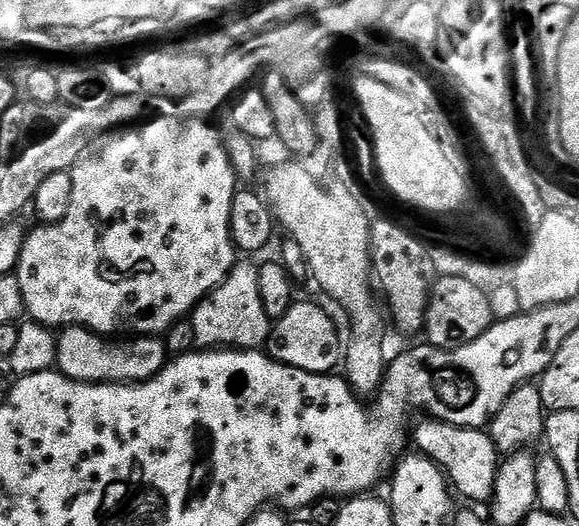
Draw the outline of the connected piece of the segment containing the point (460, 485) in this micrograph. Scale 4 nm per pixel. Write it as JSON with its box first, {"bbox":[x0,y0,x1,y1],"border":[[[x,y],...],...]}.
{"bbox":[413,419,501,502],"border":[[[423,419],[413,429],[413,445],[418,452],[434,461],[446,474],[454,492],[471,501],[490,502],[495,490],[495,476],[501,464],[501,454],[496,449],[490,432],[483,429],[462,429],[444,421]]]}

